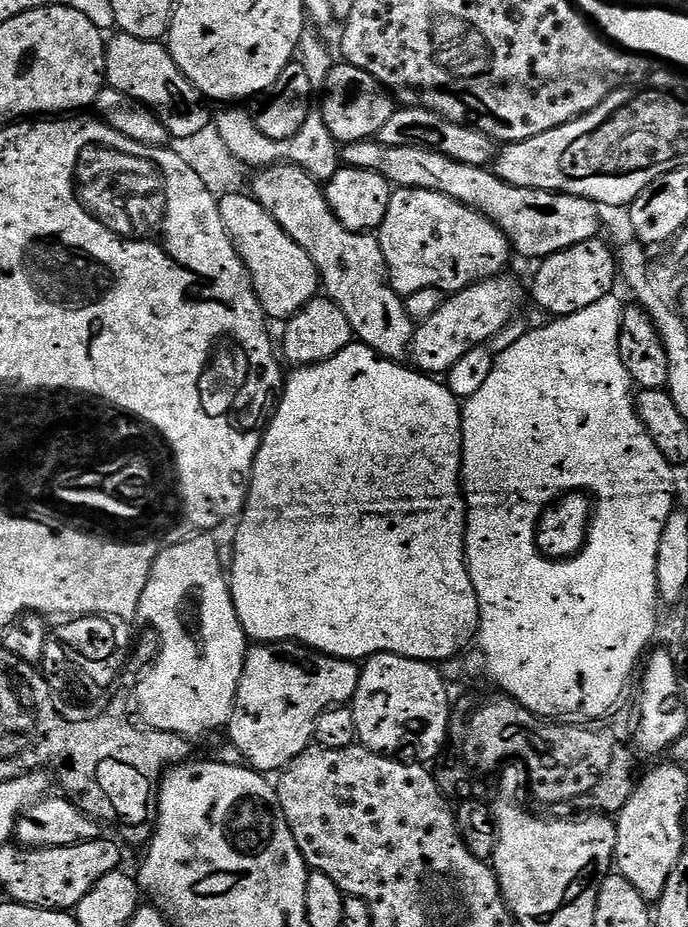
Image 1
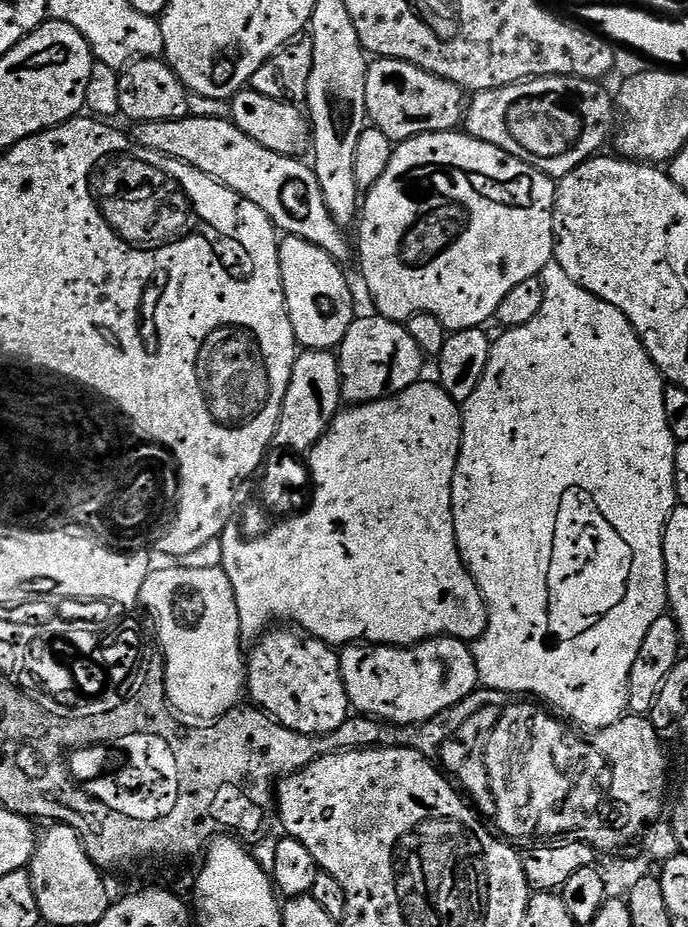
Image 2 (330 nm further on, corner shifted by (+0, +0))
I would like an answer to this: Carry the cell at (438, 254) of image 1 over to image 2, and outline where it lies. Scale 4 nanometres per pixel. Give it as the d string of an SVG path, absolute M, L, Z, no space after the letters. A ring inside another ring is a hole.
M455 130L427 132L409 140L399 141L393 147L390 166L386 166L386 174L382 174L382 178L378 178L378 182L374 182L374 186L367 189L366 195L362 200L362 211L358 216L358 229L360 228L360 272L364 275L364 284L368 287L368 292L372 295L373 302L376 303L375 311L379 315L386 317L387 320L395 320L397 322L407 322L411 316L417 316L418 314L430 314L434 318L438 318L438 322L442 322L442 326L448 329L449 333L461 332L467 328L484 328L487 325L487 320L489 319L491 321L495 317L498 306L502 306L502 298L506 298L506 294L510 294L510 290L514 290L514 286L519 286L521 282L526 282L527 280L537 279L544 267L547 264L553 263L556 236L552 232L552 215L556 209L556 185L557 181L545 172L534 170L534 166L530 166L526 162L522 162L518 158L506 154L506 150L498 150L498 146L490 146L490 142L476 140L474 137L460 130L457 130L457 132Z

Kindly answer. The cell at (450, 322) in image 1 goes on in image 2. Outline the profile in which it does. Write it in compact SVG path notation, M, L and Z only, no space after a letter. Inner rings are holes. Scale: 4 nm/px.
M379 314L372 316L357 315L353 319L350 330L346 330L346 338L340 343L338 359L340 361L340 394L349 405L359 406L373 404L376 400L386 400L406 390L412 384L421 383L426 357L424 352L410 338L407 327L395 320L387 320Z

